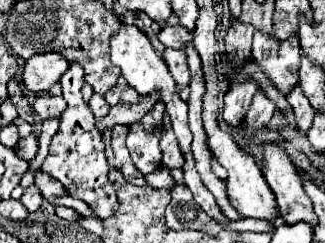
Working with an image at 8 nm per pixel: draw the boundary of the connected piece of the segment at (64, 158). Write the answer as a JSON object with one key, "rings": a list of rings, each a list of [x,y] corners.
{"rings":[[[70,64],[68,72],[60,80],[62,96],[68,102],[68,108],[62,114],[60,130],[54,134],[54,138],[50,142],[50,152],[42,164],[42,172],[50,174],[58,182],[62,182],[70,196],[84,200],[98,214],[98,218],[104,220],[104,218],[110,218],[118,210],[118,198],[116,198],[114,186],[108,180],[110,166],[104,156],[102,134],[96,130],[94,114],[90,114],[90,108],[82,100],[82,94],[80,94],[82,84],[84,84],[82,66]]]}

